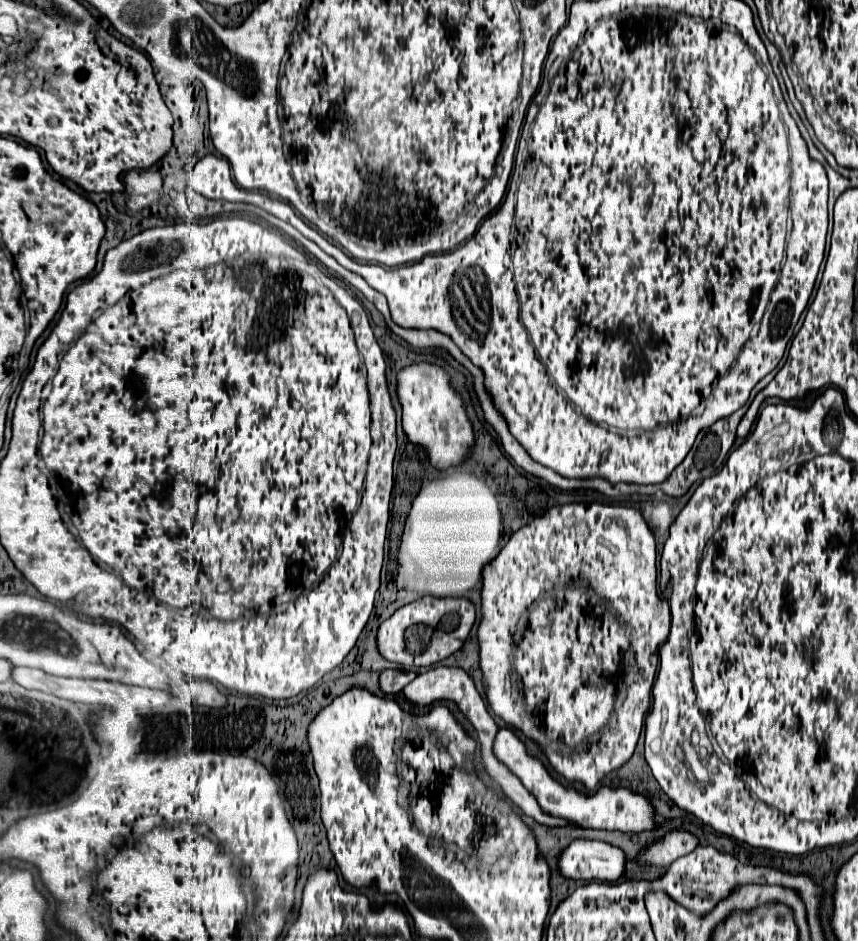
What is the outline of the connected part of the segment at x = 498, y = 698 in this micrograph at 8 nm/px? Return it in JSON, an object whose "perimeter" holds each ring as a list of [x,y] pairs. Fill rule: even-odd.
{"perimeter":[[[572,502],[572,504],[552,506],[546,510],[544,516],[534,518],[530,524],[512,532],[506,546],[482,570],[482,590],[480,590],[482,610],[480,610],[480,624],[478,624],[476,636],[480,646],[482,686],[484,686],[488,706],[510,728],[520,730],[528,740],[536,742],[548,754],[550,766],[560,776],[564,776],[570,784],[582,782],[588,790],[594,790],[604,776],[622,768],[632,758],[636,744],[640,740],[644,718],[648,716],[648,710],[652,704],[652,682],[658,668],[658,652],[660,652],[660,646],[668,640],[670,618],[672,618],[668,600],[662,596],[660,589],[660,574],[658,577],[660,567],[656,568],[656,555],[654,530],[648,526],[648,522],[644,520],[638,508],[612,506],[612,504],[600,504],[600,502],[592,502],[592,504]],[[616,530],[620,530],[620,538],[612,536],[612,532]],[[580,746],[588,746],[588,750],[578,752]]]}

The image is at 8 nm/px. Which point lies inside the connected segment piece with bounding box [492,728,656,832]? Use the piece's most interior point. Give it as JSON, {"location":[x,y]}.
{"location":[610,808]}

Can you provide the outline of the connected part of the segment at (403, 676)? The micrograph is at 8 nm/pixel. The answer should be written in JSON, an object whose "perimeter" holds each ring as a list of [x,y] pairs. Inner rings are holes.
{"perimeter":[[[384,670],[378,678],[378,686],[384,694],[398,694],[408,682],[414,680],[414,672],[404,672],[404,670]]]}

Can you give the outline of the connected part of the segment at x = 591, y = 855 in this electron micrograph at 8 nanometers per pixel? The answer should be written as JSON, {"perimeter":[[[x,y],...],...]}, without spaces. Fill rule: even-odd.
{"perimeter":[[[574,840],[560,852],[558,870],[572,880],[614,882],[624,872],[624,852],[598,840]]]}

